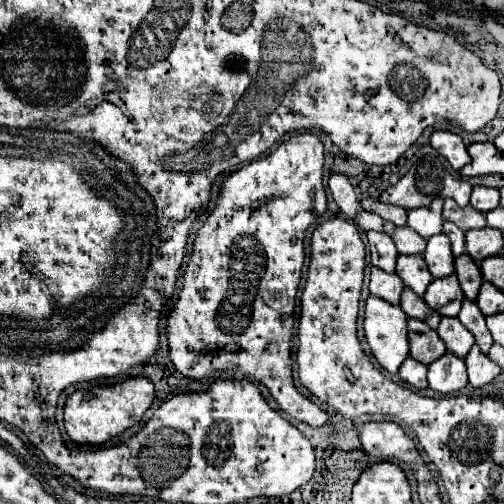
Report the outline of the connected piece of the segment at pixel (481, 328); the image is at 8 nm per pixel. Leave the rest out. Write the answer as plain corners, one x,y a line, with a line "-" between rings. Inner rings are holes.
464,300
464,302
462,302
462,310
460,310
460,314
458,314
458,320
474,334
476,344
480,346
480,350
482,350
484,354
488,354
488,350
490,350
490,346
492,346
492,336
490,336
490,332
488,332
488,328
486,328
484,314
478,310
478,306
476,306
474,302

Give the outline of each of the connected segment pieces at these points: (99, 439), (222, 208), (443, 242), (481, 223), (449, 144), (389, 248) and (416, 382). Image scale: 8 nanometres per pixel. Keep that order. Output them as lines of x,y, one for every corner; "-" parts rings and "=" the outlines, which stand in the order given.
130,378
114,386
94,386
88,390
76,390
66,402
64,426
72,442
98,446
136,426
142,420
144,412
152,406
152,400
154,384
146,378
=
298,134
282,142
272,154
250,162
226,178
216,208
194,238
192,258
184,274
184,288
170,312
166,328
170,358
176,370
186,378
204,380
216,372
250,376
270,390
282,412
310,426
326,424
328,414
296,390
292,382
290,338
294,326
294,298
304,266
304,232
328,206
322,166
322,142
314,134
=
446,234
428,238
424,260
434,278
446,278
454,274
454,256
450,252
450,242
=
450,198
444,200
444,210
442,210
442,218
454,222
460,230
468,232
468,230
480,230
486,226
486,216
478,210
474,210
472,206
460,208
456,206
456,202
452,202
=
436,130
430,138
430,144
452,164
454,170
460,170
470,162
470,154
466,152
466,146
458,134
=
368,232
368,242
370,242
370,258
372,266
382,268
384,272
394,272
396,266
396,246
392,238
384,232
=
408,356
408,358
402,362
402,366
400,366
400,370
398,370
398,376
400,376
400,380
404,380
406,384
422,390
422,388
428,386
428,382
426,382
426,370
428,370
428,366
424,366
424,364
420,364
420,362
416,362
414,358

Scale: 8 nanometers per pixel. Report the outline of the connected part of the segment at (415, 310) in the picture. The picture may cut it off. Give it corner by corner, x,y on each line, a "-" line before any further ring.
404,290
402,292
402,300
400,300
400,308
406,312
406,316
408,318
416,318
416,320
422,320
422,322
426,322
430,328
438,328
438,322
440,322
440,314
436,314
430,306
426,306
426,302
420,298
420,296
416,296
416,294
412,294
412,290

